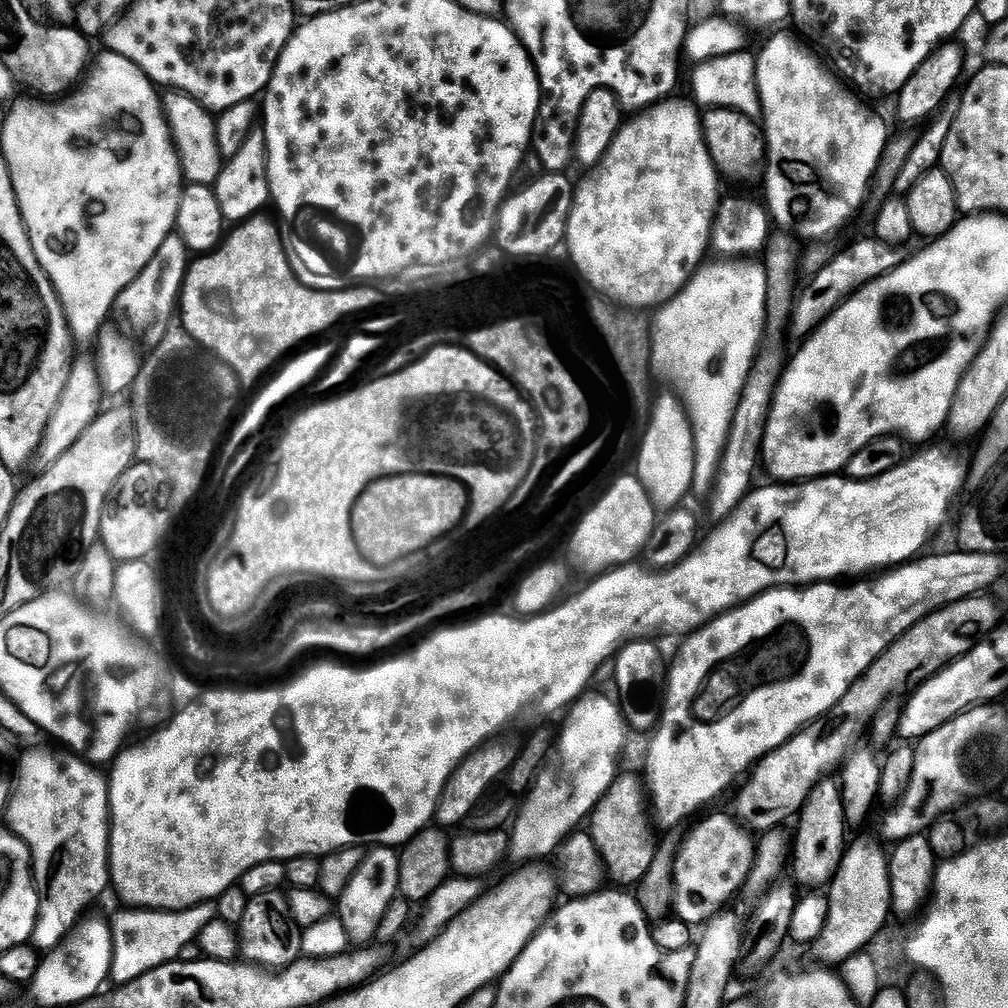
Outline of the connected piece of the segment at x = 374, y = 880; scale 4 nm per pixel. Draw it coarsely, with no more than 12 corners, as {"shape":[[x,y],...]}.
{"shape":[[392,846],[365,855],[338,897],[349,941],[368,946],[400,891]]}

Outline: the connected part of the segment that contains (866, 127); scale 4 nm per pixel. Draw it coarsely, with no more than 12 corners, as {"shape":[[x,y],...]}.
{"shape":[[801,41],[756,56],[762,187],[828,238],[890,130]]}

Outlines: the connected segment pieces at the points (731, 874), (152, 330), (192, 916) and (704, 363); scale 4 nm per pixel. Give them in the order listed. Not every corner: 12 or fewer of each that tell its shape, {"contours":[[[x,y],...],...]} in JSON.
{"contours":[[[707,816],[672,867],[674,916],[707,925],[743,889],[757,841]],[[179,234],[118,294],[132,338],[162,335],[177,311],[190,253]],[[215,903],[111,917],[117,985],[180,960]],[[705,263],[650,324],[713,491],[764,337],[767,274]]]}

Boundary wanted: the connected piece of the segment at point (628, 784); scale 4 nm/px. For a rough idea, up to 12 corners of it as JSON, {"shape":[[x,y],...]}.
{"shape":[[617,775],[590,817],[613,885],[639,885],[656,857],[646,788]]}

